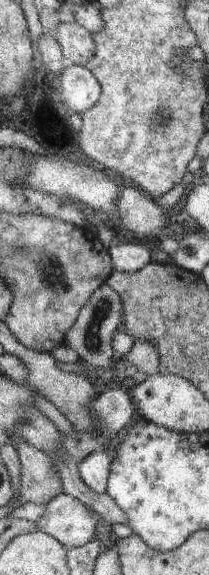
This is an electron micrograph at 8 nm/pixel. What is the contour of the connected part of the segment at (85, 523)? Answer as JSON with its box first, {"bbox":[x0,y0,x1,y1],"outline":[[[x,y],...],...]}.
{"bbox":[37,494,98,550],"outline":[[[57,494],[47,504],[37,529],[56,538],[67,550],[82,547],[95,534],[98,517],[71,495]]]}

